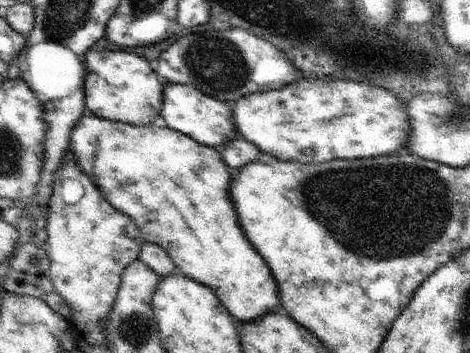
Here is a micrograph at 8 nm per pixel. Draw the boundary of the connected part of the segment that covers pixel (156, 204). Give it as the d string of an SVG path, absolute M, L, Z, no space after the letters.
M82 115L74 125L69 149L80 169L100 189L104 199L116 211L134 219L142 239L166 251L186 277L210 287L238 324L248 323L278 305L276 283L266 261L258 255L258 251L254 251L254 247L250 247L250 241L238 227L236 211L228 197L233 171L224 163L218 149L200 145L160 122L137 126L86 115Z

